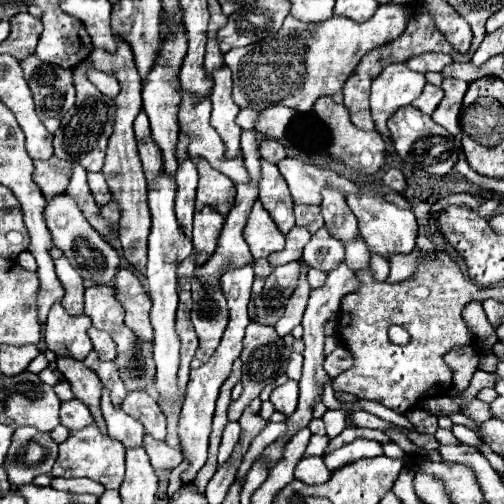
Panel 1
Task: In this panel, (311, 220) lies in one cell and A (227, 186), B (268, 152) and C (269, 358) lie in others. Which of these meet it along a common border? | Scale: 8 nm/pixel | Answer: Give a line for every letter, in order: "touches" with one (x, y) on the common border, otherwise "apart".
A: apart
B: apart
C: apart

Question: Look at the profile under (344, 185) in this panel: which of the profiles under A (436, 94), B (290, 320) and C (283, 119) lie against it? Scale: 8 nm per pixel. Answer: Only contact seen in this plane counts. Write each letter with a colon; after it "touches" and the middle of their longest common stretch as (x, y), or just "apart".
A: apart
B: apart
C: apart

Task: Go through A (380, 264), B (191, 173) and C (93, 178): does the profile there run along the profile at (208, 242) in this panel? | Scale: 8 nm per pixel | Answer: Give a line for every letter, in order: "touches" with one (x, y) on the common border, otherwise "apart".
A: apart
B: touches (192, 224)
C: apart

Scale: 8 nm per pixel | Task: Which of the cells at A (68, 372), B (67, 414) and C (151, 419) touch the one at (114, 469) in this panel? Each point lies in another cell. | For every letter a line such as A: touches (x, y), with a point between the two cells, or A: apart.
A: touches (99, 426)
B: touches (82, 427)
C: apart

